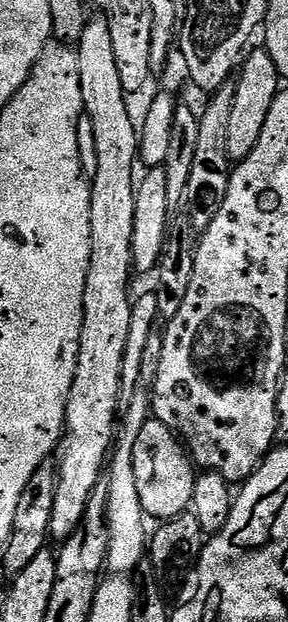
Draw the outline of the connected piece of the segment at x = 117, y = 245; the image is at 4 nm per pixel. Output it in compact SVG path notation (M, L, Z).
M101 16L101 18L90 17L85 27L83 28L82 36L79 42L76 43L75 53L79 60L79 84L83 92L83 104L85 105L83 114L91 120L91 128L95 128L95 172L91 176L91 264L87 272L87 288L83 292L83 308L85 315L83 316L83 332L81 333L81 343L79 344L79 356L77 357L77 367L75 368L75 380L71 384L71 396L67 400L67 412L65 413L65 433L59 443L59 455L61 460L57 465L57 487L55 488L54 511L51 512L51 522L49 533L55 539L64 540L76 530L81 523L83 512L87 508L87 500L91 496L91 492L95 488L95 484L103 477L103 471L107 466L107 459L110 457L111 451L115 446L115 431L119 426L119 412L117 416L117 406L122 405L120 398L120 376L123 372L123 358L124 349L127 346L127 336L130 331L131 312L133 302L129 298L129 274L133 270L133 253L131 252L131 236L135 228L135 196L137 195L135 189L135 174L133 178L133 165L136 167L139 162L139 126L133 118L129 115L129 106L127 95L123 84L119 80L119 64L115 64L115 47L111 44L111 28L109 27L108 17Z

